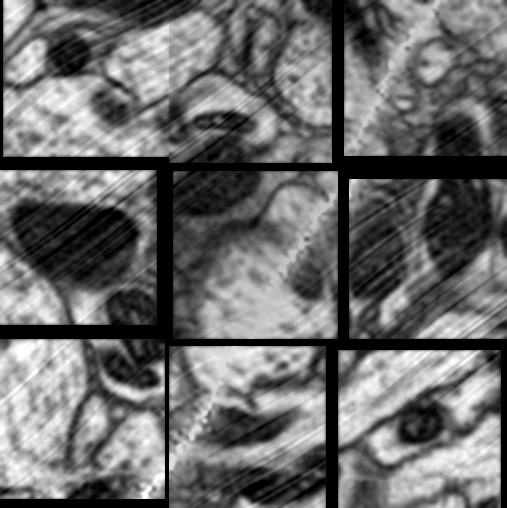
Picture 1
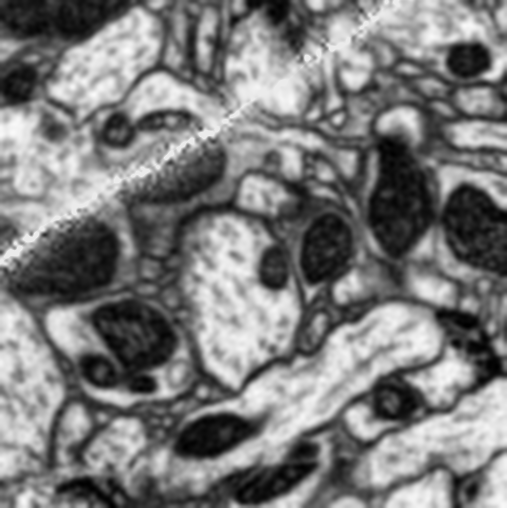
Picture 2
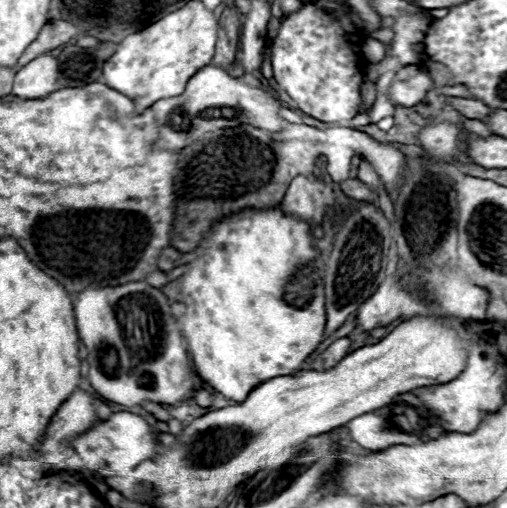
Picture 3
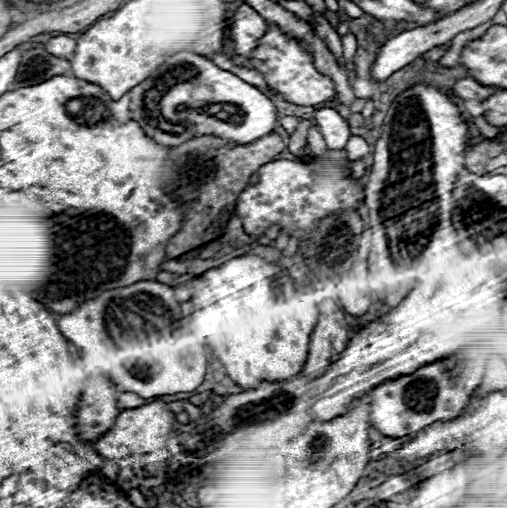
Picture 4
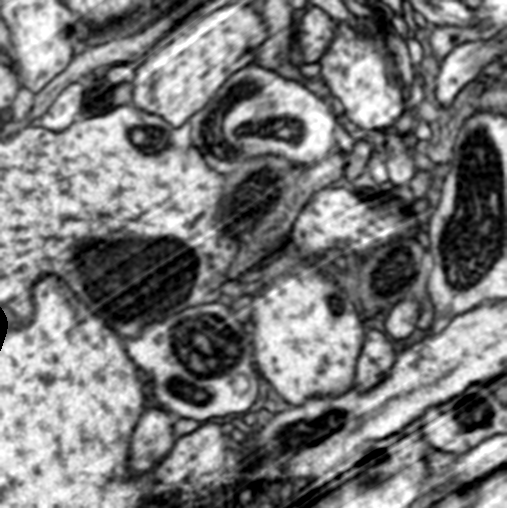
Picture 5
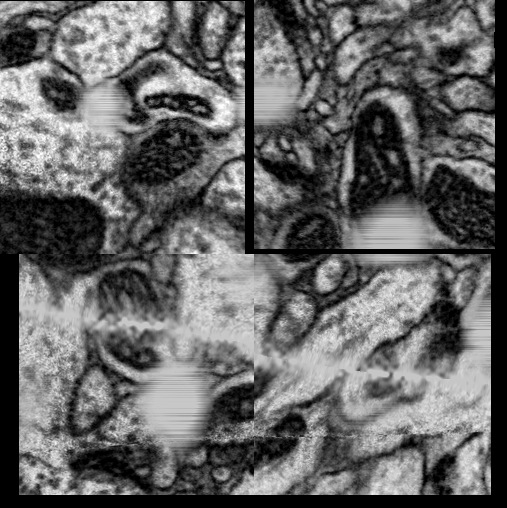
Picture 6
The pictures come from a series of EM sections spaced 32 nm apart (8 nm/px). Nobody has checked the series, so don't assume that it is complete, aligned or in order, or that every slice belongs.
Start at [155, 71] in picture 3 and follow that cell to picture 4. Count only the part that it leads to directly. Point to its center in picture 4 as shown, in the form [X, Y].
[117, 53]

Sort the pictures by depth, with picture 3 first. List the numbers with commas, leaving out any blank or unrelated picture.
3, 2, 1, 6, 5, 4

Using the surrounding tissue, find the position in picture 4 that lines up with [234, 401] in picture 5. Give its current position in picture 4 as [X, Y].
[180, 379]

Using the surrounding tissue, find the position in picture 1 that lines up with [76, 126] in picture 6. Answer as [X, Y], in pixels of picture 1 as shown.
[128, 143]

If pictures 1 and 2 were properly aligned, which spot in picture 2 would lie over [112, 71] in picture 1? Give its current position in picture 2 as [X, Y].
[54, 92]

